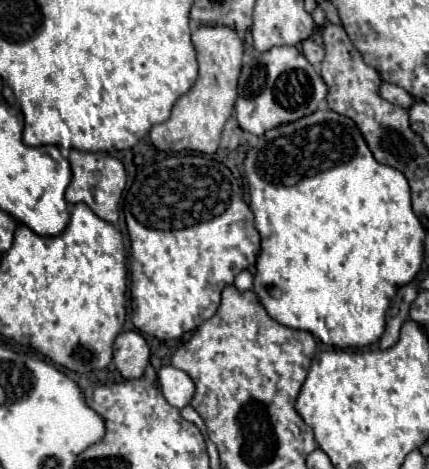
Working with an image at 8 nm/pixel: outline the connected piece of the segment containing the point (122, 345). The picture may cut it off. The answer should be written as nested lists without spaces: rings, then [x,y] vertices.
[[[124,331],[114,341],[114,365],[126,379],[142,377],[150,363],[150,347],[136,331]]]

